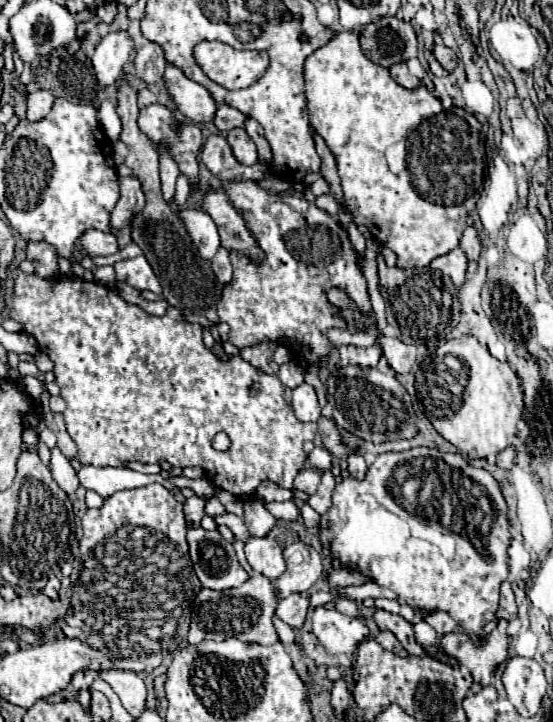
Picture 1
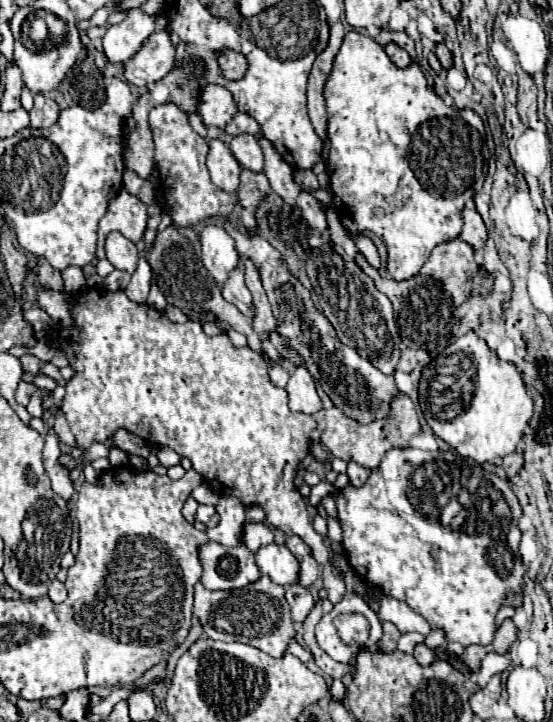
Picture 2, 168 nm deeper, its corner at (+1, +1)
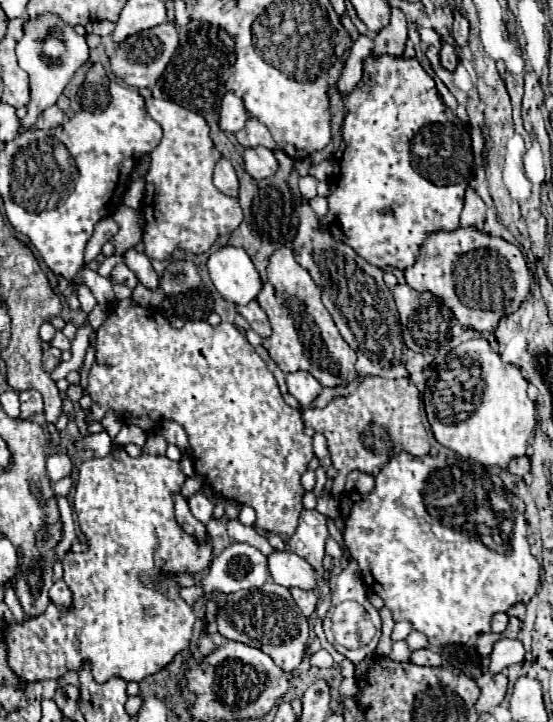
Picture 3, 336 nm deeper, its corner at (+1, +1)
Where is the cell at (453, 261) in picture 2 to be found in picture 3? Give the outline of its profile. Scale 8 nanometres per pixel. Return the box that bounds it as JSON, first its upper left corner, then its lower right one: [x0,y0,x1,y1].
[405,229,531,333]

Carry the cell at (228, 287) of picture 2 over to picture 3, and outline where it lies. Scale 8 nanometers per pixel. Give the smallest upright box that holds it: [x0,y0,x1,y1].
[237,301,271,339]

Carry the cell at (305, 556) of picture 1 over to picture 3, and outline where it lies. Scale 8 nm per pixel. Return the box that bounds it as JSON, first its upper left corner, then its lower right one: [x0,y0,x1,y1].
[287,509,329,571]

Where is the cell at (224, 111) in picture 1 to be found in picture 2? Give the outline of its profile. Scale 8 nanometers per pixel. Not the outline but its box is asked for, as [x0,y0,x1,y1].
[225,113,261,137]

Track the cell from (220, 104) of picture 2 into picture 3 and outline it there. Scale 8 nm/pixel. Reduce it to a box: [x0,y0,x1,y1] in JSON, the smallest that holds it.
[219,93,249,133]

